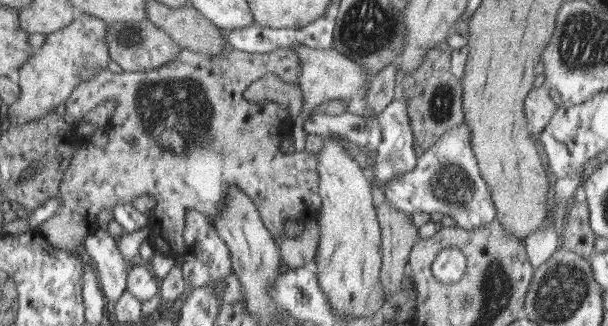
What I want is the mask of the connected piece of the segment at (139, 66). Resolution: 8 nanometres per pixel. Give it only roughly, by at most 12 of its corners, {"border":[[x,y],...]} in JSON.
{"border":[[148,18],[107,24],[111,60],[144,72],[181,46]]}

